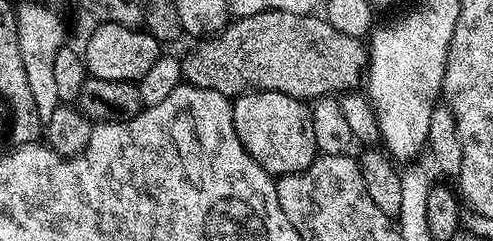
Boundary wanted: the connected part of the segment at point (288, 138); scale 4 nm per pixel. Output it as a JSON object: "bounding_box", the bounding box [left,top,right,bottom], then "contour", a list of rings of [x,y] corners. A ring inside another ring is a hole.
{"bounding_box":[232,90,318,176],"contour":[[[252,90],[250,94],[239,94],[232,99],[233,123],[235,132],[247,148],[247,152],[261,167],[274,176],[282,174],[302,174],[318,157],[317,141],[315,140],[315,124],[313,112],[308,101],[292,98],[283,92],[267,92],[266,90]]]}

